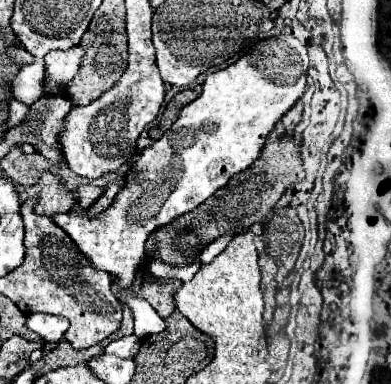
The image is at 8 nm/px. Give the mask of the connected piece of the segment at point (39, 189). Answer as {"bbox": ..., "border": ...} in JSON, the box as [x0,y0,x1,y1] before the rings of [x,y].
{"bbox":[19,171,75,217],"border":[[[43,171],[39,183],[25,187],[19,193],[19,203],[23,203],[25,199],[31,199],[33,195],[37,195],[37,205],[33,211],[37,211],[37,215],[47,215],[51,217],[53,213],[67,213],[73,209],[75,205],[75,197],[71,191],[63,189],[63,181],[59,175],[51,173],[51,171]]]}

